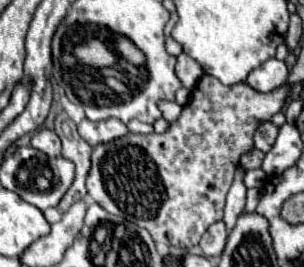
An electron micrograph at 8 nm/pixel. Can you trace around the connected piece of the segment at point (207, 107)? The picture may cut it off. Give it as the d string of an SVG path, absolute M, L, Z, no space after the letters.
M204 73L198 79L194 91L190 93L188 103L182 107L180 117L172 121L164 133L152 135L128 133L114 141L100 143L92 149L90 157L92 165L86 177L88 195L108 213L124 217L130 223L144 227L156 243L166 243L182 249L196 247L206 229L222 219L226 193L234 181L240 155L254 147L252 143L254 131L262 121L270 119L276 111L282 109L286 95L288 95L286 87L274 89L272 93L260 93L248 87L246 83L236 83L230 87L222 85L216 77Z

